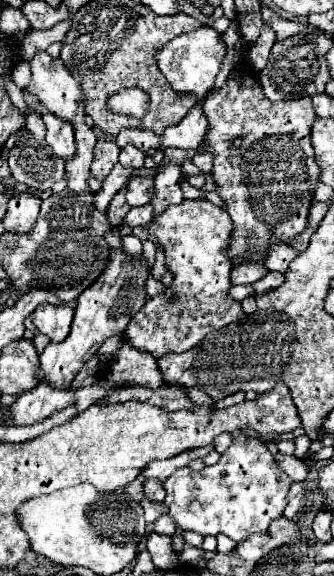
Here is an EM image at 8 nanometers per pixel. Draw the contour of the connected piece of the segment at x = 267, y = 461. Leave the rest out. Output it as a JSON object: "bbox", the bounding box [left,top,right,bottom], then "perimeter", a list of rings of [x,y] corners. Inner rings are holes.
{"bbox":[164,438,292,542],"perimeter":[[[236,438],[220,460],[204,470],[176,470],[166,482],[164,506],[174,524],[184,532],[226,534],[234,542],[246,540],[254,532],[266,532],[270,522],[280,518],[286,508],[286,492],[292,480],[276,466],[274,456],[258,440]]]}

